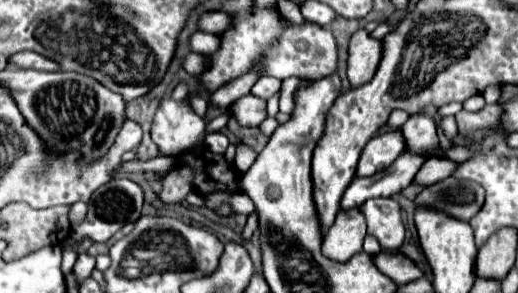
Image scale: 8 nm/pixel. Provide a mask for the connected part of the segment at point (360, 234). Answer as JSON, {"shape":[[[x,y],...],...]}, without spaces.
{"shape":[[[359,209],[341,211],[323,237],[321,253],[331,261],[349,261],[353,255],[363,251],[365,235],[363,213],[359,213]]]}

